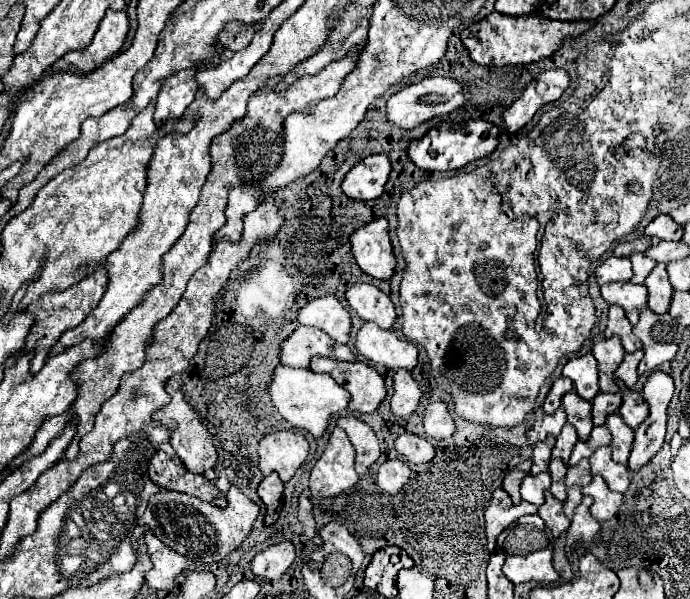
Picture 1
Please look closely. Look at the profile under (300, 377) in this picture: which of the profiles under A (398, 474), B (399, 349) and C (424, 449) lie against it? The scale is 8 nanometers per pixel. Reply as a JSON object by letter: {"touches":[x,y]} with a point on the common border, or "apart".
{"A":"apart","B":"apart","C":"apart"}

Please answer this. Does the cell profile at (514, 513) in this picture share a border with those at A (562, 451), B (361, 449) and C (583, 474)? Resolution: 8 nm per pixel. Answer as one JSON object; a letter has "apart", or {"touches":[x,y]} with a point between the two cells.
{"A":"apart","B":"apart","C":"apart"}

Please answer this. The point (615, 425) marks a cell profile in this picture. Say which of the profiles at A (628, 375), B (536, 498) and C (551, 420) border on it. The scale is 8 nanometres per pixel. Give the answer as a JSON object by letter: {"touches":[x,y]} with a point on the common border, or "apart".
{"A":"apart","B":"apart","C":"apart"}

